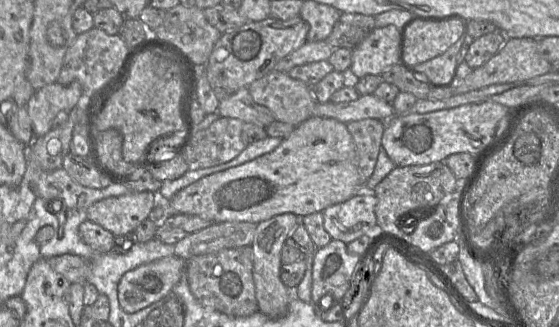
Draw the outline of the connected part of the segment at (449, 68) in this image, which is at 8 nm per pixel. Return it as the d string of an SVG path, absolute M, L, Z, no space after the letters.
M470 36L465 42L459 39L443 54L411 68L424 73L433 84L449 85L455 77L457 66L464 61L473 40Z

